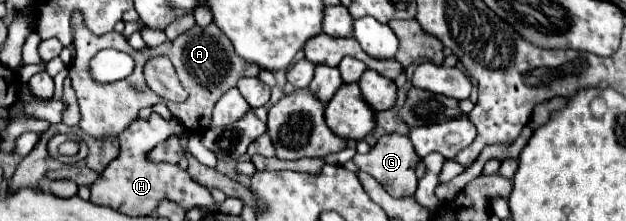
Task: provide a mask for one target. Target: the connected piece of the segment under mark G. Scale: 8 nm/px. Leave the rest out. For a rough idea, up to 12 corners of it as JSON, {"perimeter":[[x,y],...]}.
{"perimeter":[[379,137],[353,157],[391,197],[417,191],[419,155],[409,137]]}

